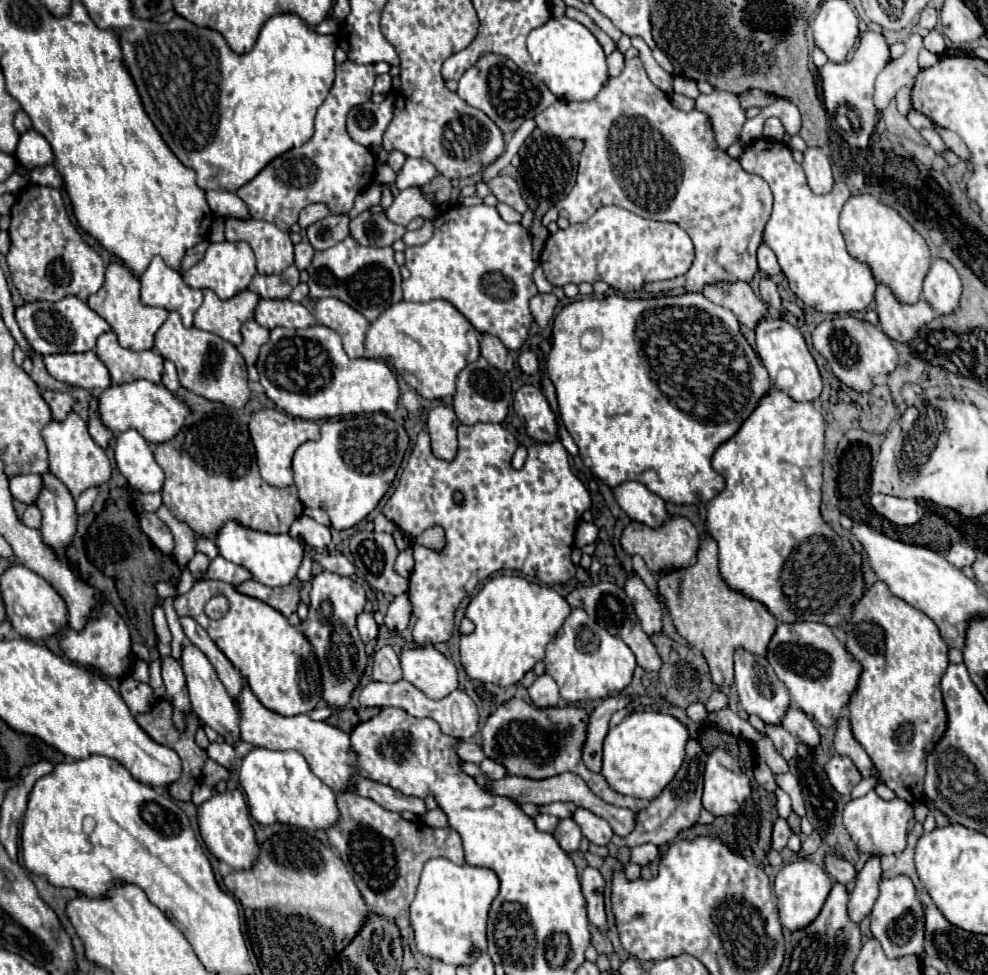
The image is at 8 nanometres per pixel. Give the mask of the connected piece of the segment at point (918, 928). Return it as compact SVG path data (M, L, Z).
M907 874L881 880L879 898L871 910L871 932L881 942L885 954L891 958L923 952L925 912L923 912L923 904L917 898L915 884Z

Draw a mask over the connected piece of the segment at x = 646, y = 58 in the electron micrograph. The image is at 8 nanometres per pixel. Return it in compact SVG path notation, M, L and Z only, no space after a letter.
M631 38L631 42L633 42L633 46L639 50L639 58L641 58L641 62L643 62L643 66L645 66L651 82L653 82L657 88L661 88L663 92L671 94L671 92L673 92L673 76L671 76L669 72L665 72L665 70L653 60L649 46L647 46L641 38Z

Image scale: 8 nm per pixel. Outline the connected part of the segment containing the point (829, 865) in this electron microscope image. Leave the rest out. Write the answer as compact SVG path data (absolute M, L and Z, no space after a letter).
M833 852L825 854L823 862L825 862L825 870L827 870L827 872L837 880L837 882L849 884L849 882L853 880L853 876L857 874L857 870L855 870L855 868L853 868L845 858L841 858L841 856L833 854Z

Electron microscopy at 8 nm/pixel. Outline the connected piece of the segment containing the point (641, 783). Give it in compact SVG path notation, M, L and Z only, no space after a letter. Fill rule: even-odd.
M655 710L633 712L607 732L603 742L601 774L613 790L627 796L651 800L673 780L681 768L685 758L685 744L689 740L689 728L675 716Z

